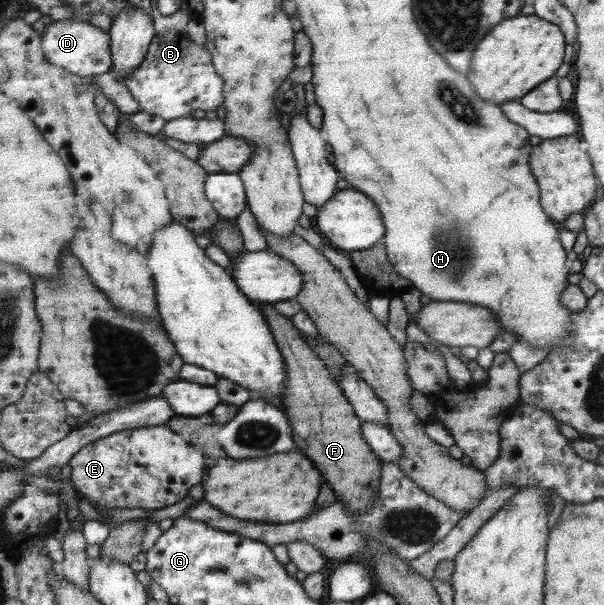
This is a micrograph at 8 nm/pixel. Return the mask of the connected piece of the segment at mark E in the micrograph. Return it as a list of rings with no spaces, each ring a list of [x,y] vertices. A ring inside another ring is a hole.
[[[162,424],[122,430],[96,439],[79,449],[68,465],[71,468],[71,484],[77,495],[89,503],[97,503],[103,509],[121,509],[124,513],[136,514],[142,510],[159,510],[181,501],[188,495],[191,486],[203,484],[206,471],[204,462],[203,452],[199,448],[189,447],[181,436]]]

